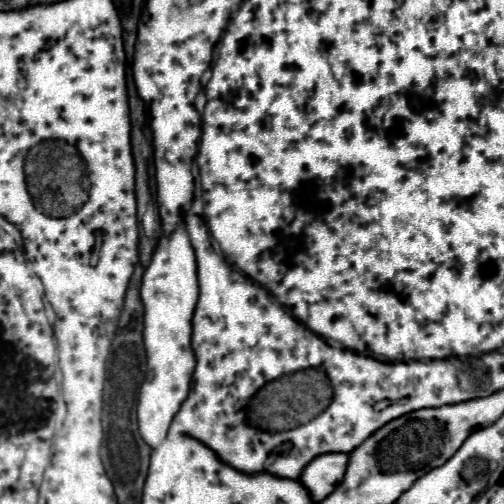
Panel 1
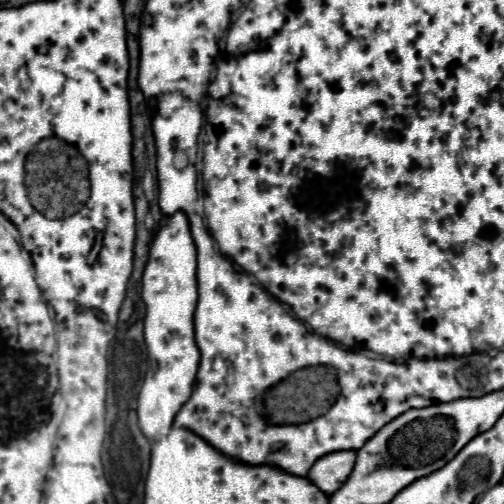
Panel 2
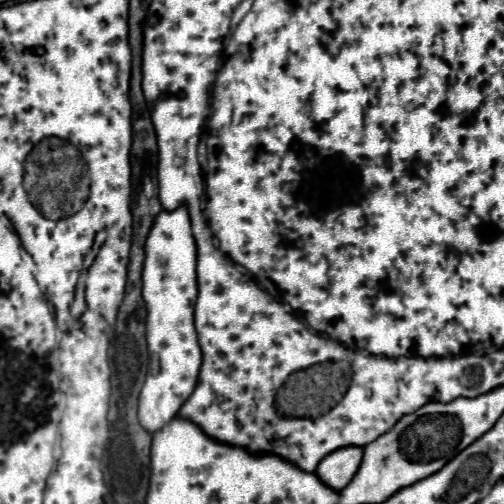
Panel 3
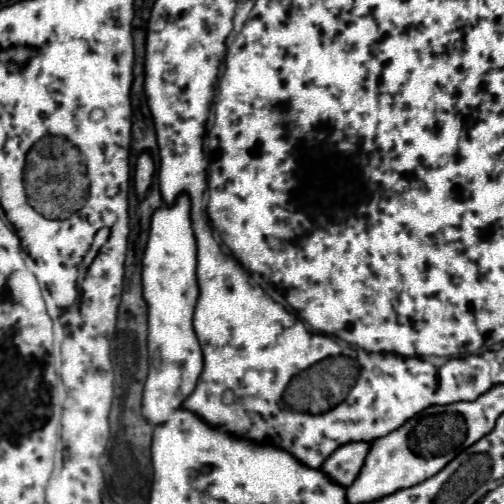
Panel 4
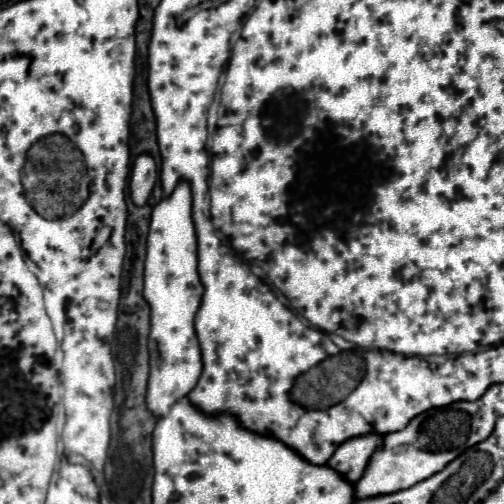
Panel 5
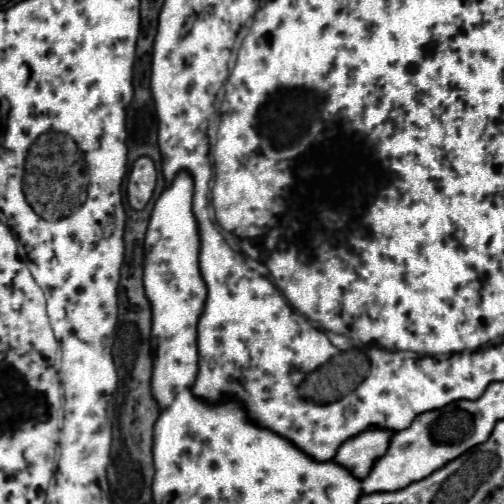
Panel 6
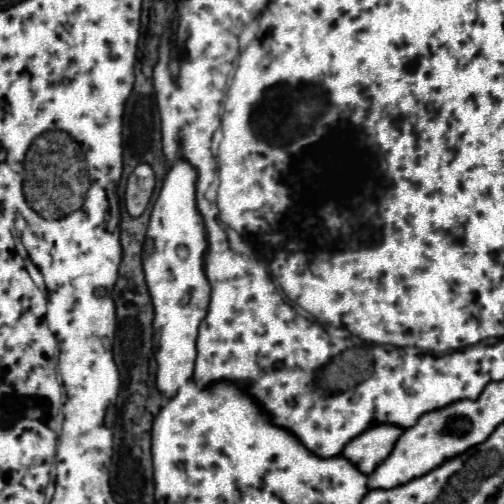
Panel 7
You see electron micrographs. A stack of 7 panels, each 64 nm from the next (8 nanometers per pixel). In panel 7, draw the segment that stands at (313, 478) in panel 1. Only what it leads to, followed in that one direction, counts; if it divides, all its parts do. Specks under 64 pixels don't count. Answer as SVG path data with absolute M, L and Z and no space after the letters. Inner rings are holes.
M376 424L356 436L348 448L344 448L342 456L354 462L360 472L372 474L392 452L396 440L404 434L404 428L394 424Z

